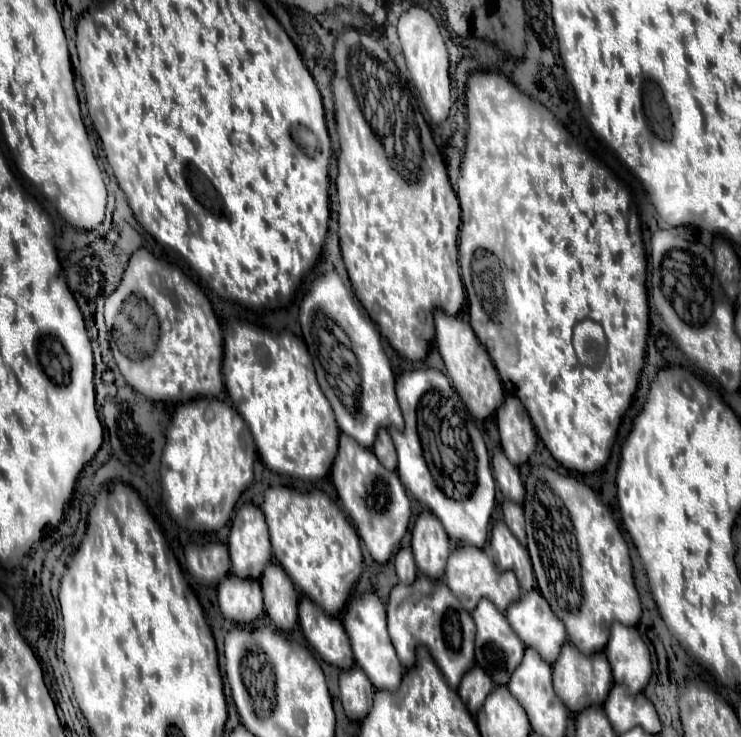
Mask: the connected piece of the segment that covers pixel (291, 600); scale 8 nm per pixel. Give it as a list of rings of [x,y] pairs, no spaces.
[[[275,561],[265,567],[259,583],[267,617],[277,629],[291,633],[291,629],[297,625],[297,591],[293,589],[293,583],[289,577],[285,577],[285,571]]]

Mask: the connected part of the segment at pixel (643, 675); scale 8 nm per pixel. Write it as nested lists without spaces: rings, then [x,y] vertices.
[[[613,623],[605,655],[617,685],[623,683],[631,695],[645,689],[651,679],[651,655],[635,627]]]

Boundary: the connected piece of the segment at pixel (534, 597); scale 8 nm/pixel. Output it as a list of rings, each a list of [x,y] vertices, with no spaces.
[[[539,591],[521,593],[521,599],[505,611],[505,617],[507,617],[511,629],[517,633],[517,637],[523,641],[525,647],[535,649],[541,655],[541,659],[547,661],[549,665],[555,663],[555,659],[561,651],[561,645],[567,641],[567,633],[565,633],[565,625],[561,625],[561,621],[549,609],[547,601],[541,597]]]

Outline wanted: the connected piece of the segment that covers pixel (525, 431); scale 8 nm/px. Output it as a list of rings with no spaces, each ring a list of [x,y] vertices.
[[[505,397],[503,407],[497,411],[497,427],[503,453],[513,465],[521,467],[535,451],[537,433],[517,397]]]

